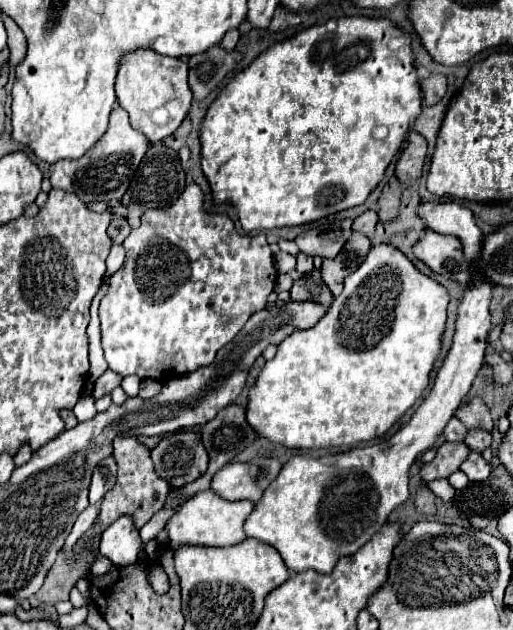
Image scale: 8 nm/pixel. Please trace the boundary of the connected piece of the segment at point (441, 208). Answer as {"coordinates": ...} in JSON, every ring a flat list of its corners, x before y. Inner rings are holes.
{"coordinates":[[420,202,416,214,424,220,424,224,438,234,458,236,464,254,470,260,476,260,482,248,482,232,474,222,472,212,458,202]]}

